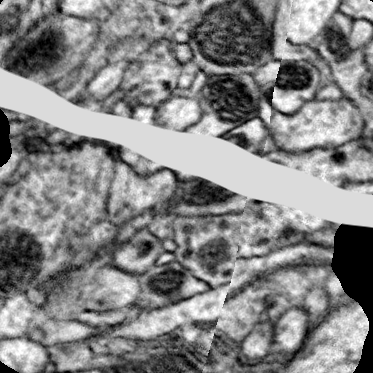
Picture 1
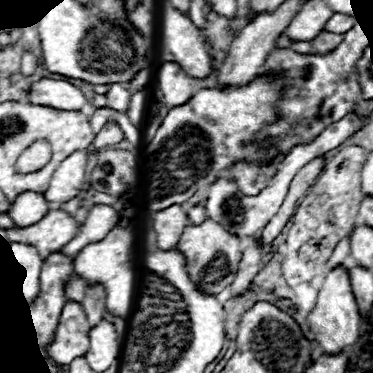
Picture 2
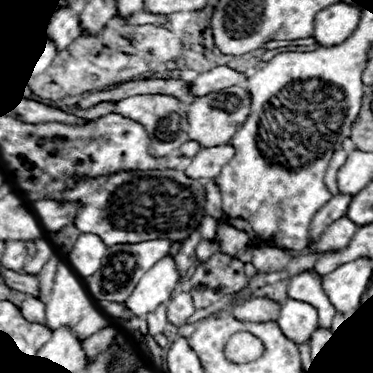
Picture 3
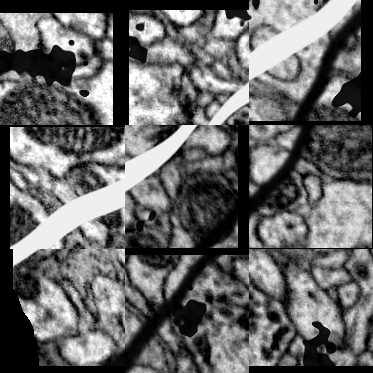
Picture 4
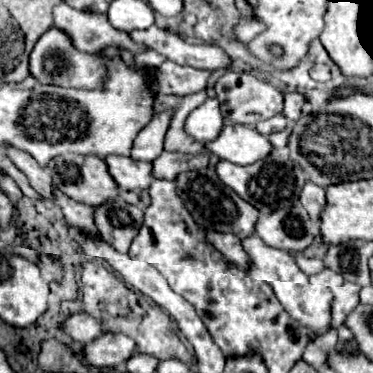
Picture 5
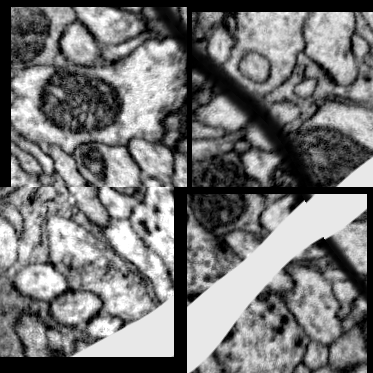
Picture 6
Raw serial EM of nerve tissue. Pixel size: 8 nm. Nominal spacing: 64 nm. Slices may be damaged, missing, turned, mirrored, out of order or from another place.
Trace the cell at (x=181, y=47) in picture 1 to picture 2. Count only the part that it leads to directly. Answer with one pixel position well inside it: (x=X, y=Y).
(x=56, y=92)

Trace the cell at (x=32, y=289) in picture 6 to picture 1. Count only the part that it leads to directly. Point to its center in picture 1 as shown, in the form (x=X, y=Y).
(x=259, y=341)

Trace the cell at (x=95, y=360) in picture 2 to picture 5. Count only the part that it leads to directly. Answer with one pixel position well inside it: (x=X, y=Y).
(x=91, y=32)

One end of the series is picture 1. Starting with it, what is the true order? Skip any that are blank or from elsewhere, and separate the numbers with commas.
1, 5, 6, 4, 3, 2

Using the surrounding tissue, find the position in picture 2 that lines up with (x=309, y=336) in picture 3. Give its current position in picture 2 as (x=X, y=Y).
(x=4, y=206)

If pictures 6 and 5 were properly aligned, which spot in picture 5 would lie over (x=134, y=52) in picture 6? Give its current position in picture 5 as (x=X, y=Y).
(x=104, y=64)

